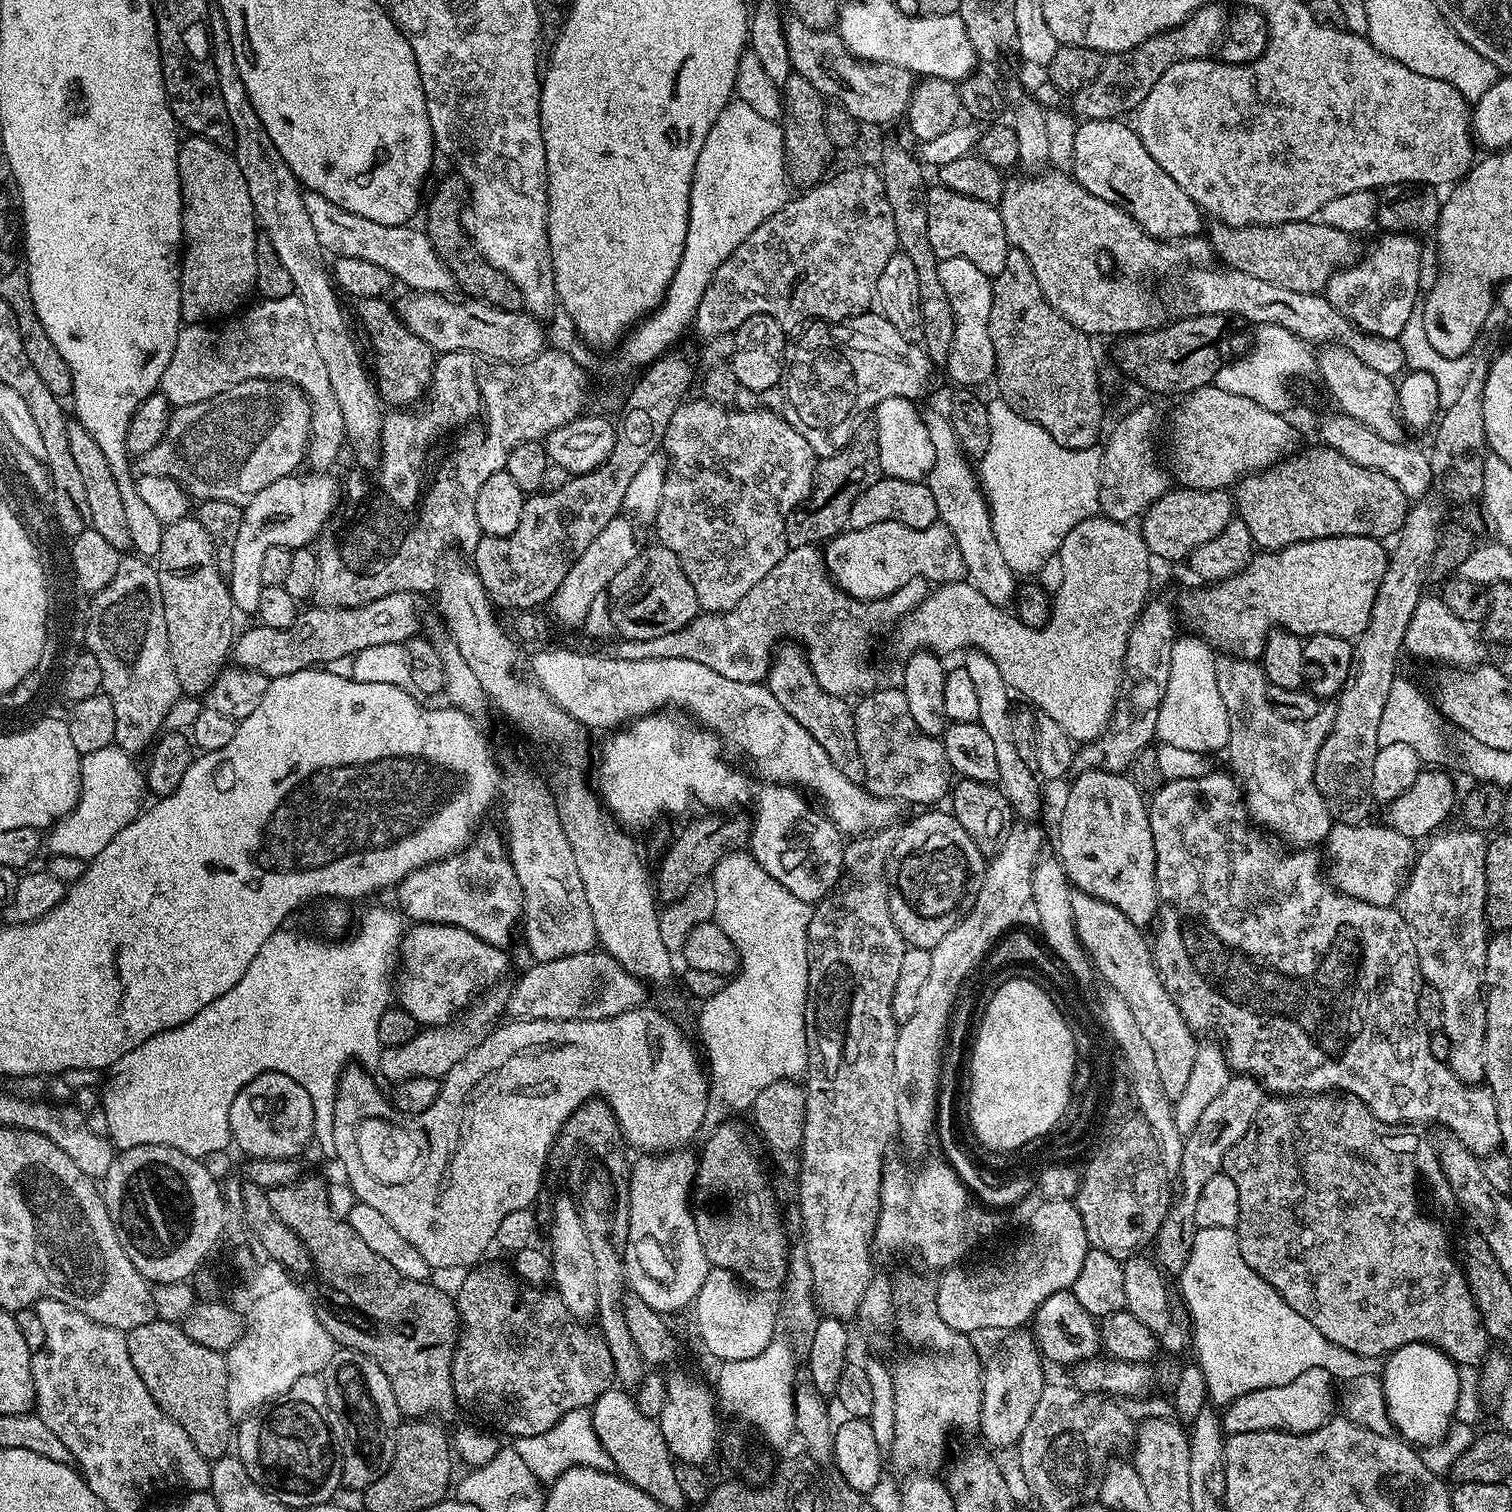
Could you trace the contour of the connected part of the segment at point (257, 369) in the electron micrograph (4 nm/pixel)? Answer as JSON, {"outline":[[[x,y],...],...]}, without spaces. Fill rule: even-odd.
{"outline":[[[295,294],[286,298],[261,299],[244,314],[225,321],[222,326],[209,326],[207,323],[184,324],[178,334],[178,342],[174,346],[174,354],[170,354],[170,366],[166,366],[166,374],[162,374],[159,391],[164,393],[169,404],[193,404],[206,398],[214,398],[214,394],[238,385],[239,382],[250,380],[274,379],[283,383],[293,384],[305,394],[312,405],[312,434],[308,451],[307,463],[313,464],[313,469],[328,470],[336,460],[340,447],[345,447],[346,437],[342,410],[338,410],[338,402],[334,398],[330,378],[327,377],[326,364],[319,356],[318,346],[315,345],[310,324],[306,317],[306,308],[302,300]]]}

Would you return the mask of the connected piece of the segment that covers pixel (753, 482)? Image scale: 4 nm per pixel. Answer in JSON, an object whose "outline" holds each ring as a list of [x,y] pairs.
{"outline":[[[703,398],[692,399],[685,399],[684,403],[676,407],[666,426],[662,452],[667,457],[667,472],[654,528],[656,528],[657,538],[660,539],[657,540],[659,547],[674,550],[678,562],[682,562],[682,570],[686,574],[686,578],[690,578],[690,586],[694,586],[701,609],[706,612],[728,612],[734,606],[738,606],[738,602],[742,602],[742,598],[746,594],[750,594],[750,590],[754,590],[754,586],[758,586],[758,582],[762,582],[762,578],[766,578],[766,574],[770,574],[770,570],[774,570],[774,566],[778,566],[778,562],[782,562],[782,558],[788,555],[788,540],[784,536],[786,518],[803,505],[800,503],[805,503],[809,499],[818,457],[810,446],[810,442],[806,442],[804,435],[793,424],[789,424],[783,415],[776,413],[775,416],[772,412],[724,411]]]}

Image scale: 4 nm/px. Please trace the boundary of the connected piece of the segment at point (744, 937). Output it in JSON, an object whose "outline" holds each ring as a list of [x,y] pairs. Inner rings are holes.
{"outline":[[[744,850],[721,858],[710,879],[716,899],[715,923],[720,925],[726,938],[734,942],[740,955],[740,967],[734,978],[699,1005],[700,1036],[708,1051],[706,1068],[715,1095],[717,1092],[732,1108],[739,1104],[751,1106],[766,1086],[774,1086],[779,1080],[803,1077],[808,1071],[804,1017],[808,985],[804,981],[808,979],[808,927],[813,905],[802,898],[794,898],[786,886],[770,878],[764,867]]]}

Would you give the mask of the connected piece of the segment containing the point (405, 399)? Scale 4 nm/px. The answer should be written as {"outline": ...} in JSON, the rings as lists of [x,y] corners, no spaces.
{"outline":[[[374,297],[357,299],[356,316],[368,335],[369,346],[372,347],[370,364],[374,369],[374,385],[381,401],[385,405],[392,404],[388,406],[412,406],[416,399],[419,401],[427,393],[428,385],[432,383],[434,353],[431,346],[422,342],[418,334],[404,325],[404,321],[396,315],[393,305],[386,301],[388,300]]]}

